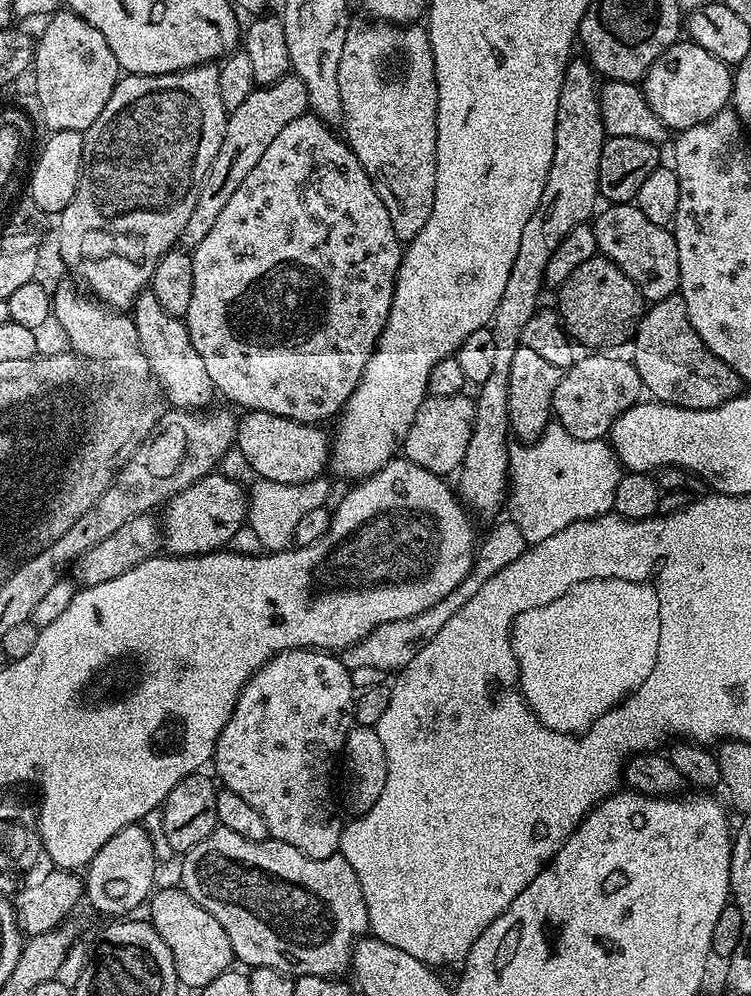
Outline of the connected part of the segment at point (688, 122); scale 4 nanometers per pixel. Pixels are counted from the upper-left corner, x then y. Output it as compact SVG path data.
M684 38L669 46L654 62L654 66L650 66L642 87L646 102L650 102L650 110L662 118L669 130L682 133L729 107L733 79L734 72L729 65L714 58L710 50L702 50L702 46Z

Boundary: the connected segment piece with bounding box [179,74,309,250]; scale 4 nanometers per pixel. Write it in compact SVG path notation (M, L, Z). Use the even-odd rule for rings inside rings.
M295 74L283 76L278 82L253 88L250 98L242 102L242 106L231 109L226 122L226 130L222 138L222 146L218 146L218 154L202 182L202 190L198 190L198 202L194 202L194 211L186 221L186 230L182 230L179 243L191 250L206 238L206 233L214 227L218 214L226 207L226 202L234 195L234 190L242 186L246 174L258 166L262 154L266 154L266 146L278 138L278 134L294 118L305 115L309 111L307 88Z

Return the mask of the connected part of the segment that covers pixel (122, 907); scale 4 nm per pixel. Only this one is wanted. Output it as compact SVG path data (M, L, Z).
M143 823L126 826L118 830L118 834L114 834L114 838L110 838L110 842L106 842L106 846L102 846L102 850L98 850L98 854L94 854L94 858L86 865L86 900L92 903L94 911L108 916L104 918L127 917L135 913L132 911L140 903L141 907L151 897L156 867L158 861L154 846Z

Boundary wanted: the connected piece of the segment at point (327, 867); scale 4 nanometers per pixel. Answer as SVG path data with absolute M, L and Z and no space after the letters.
M218 826L212 831L210 838L202 838L202 842L198 842L198 846L194 846L188 852L183 853L181 860L184 861L180 864L179 887L183 888L186 894L190 894L190 898L194 898L194 902L198 902L198 906L202 906L202 910L210 910L210 914L214 914L214 918L218 918L218 922L222 922L222 930L226 930L226 938L230 938L233 957L239 963L241 960L242 963L248 964L244 966L249 969L269 968L270 970L278 970L293 978L298 976L339 977L344 974L340 972L345 971L347 973L349 971L356 941L369 931L369 926L366 898L362 894L362 882L358 882L358 874L354 874L354 866L350 866L350 862L346 862L344 856L337 854L330 858L310 858L294 846L290 846L281 840L269 838L262 842L254 842L250 838L242 838L242 834L234 834L234 830L226 830Z

